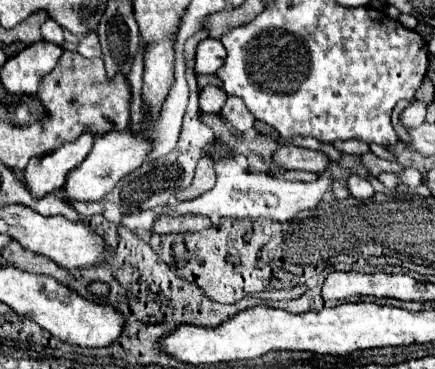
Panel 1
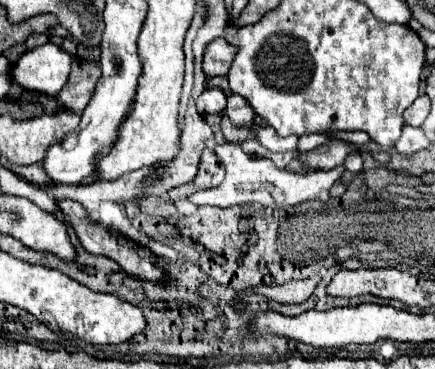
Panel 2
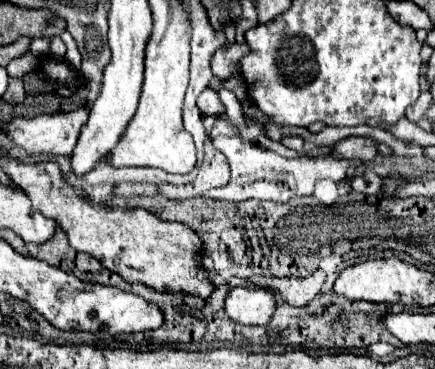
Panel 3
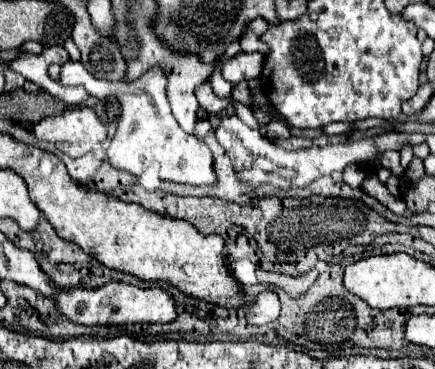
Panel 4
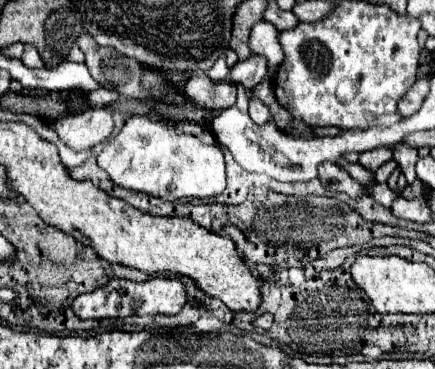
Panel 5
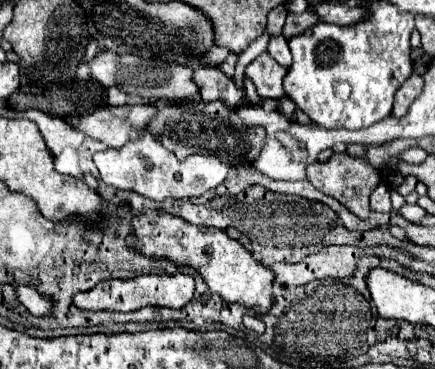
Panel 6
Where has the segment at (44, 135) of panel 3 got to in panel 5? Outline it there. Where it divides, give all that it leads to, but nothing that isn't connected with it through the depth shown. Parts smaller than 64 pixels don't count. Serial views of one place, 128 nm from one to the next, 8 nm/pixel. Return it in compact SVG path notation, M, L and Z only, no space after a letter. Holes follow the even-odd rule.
M88 108L80 114L68 114L56 120L52 126L70 148L90 150L110 138L114 120L108 108Z

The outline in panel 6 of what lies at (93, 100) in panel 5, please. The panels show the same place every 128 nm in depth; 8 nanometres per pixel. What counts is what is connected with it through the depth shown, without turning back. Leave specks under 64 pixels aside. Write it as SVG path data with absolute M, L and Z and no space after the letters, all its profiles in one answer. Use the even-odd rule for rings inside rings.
M117 86L109 87L107 90L107 103L110 106L124 106L126 104L126 94Z

